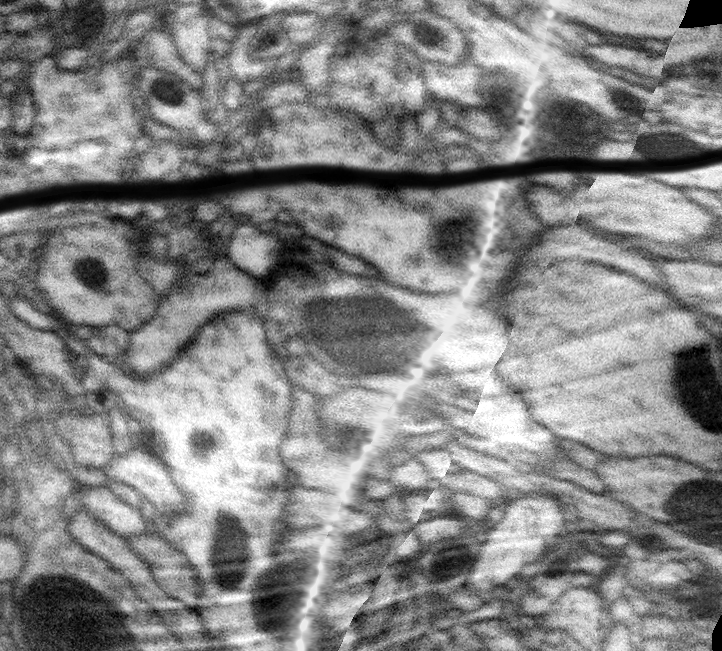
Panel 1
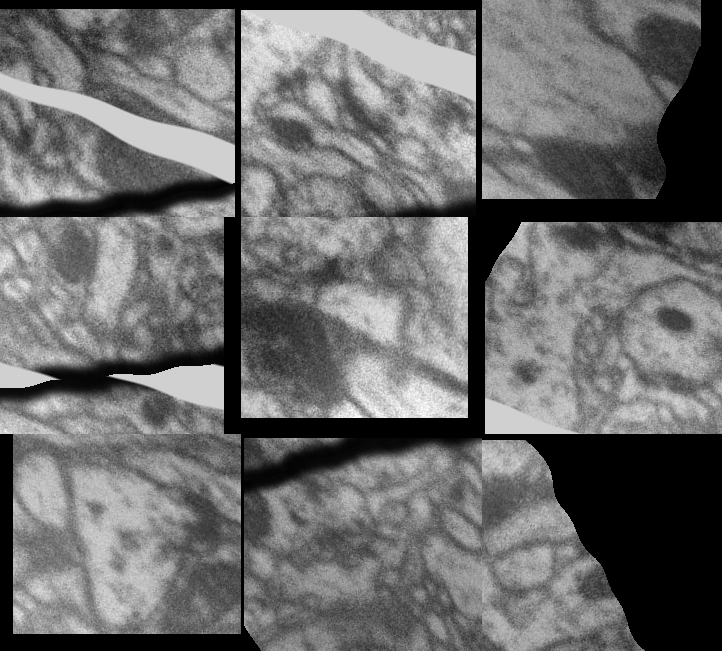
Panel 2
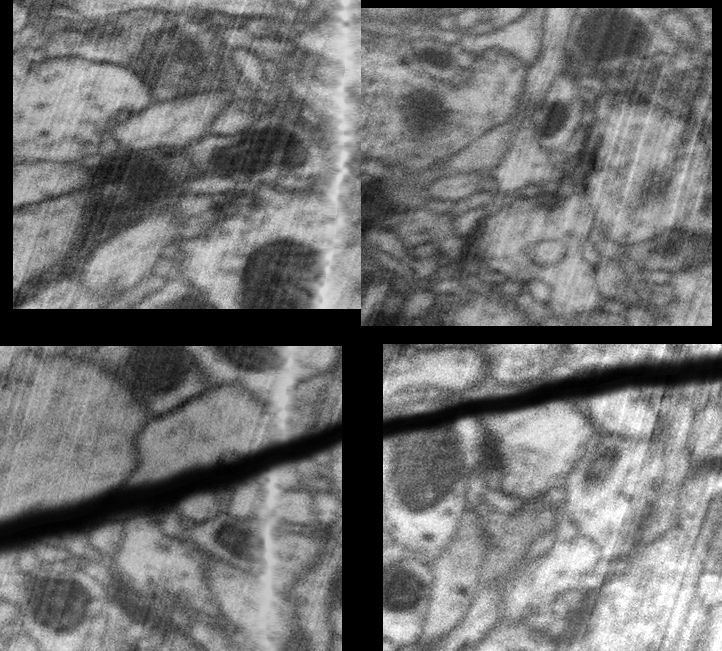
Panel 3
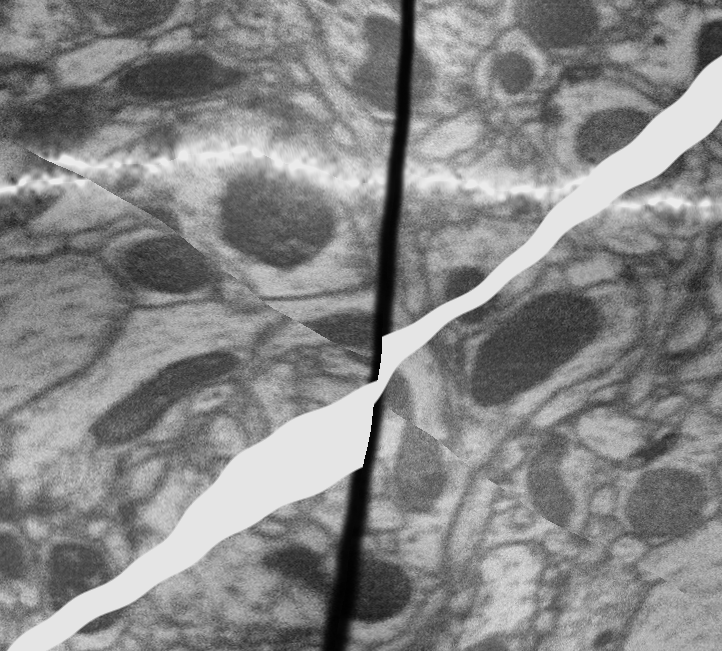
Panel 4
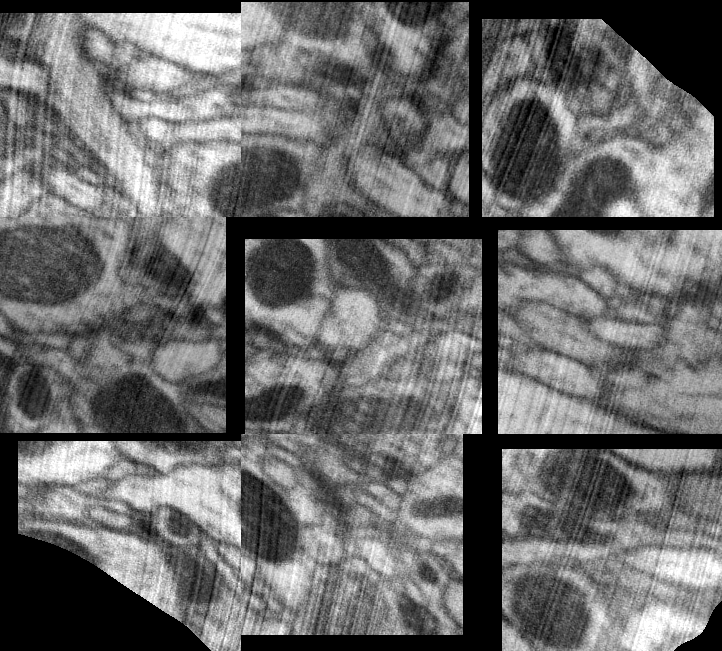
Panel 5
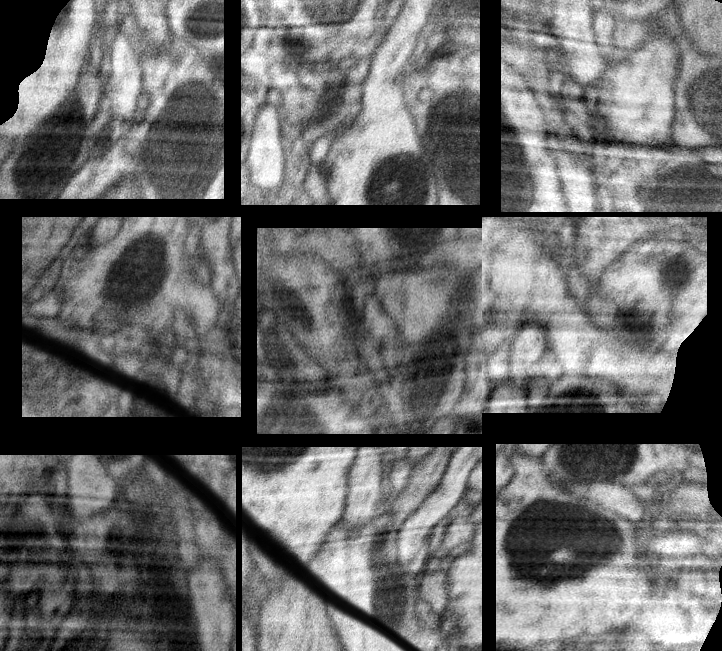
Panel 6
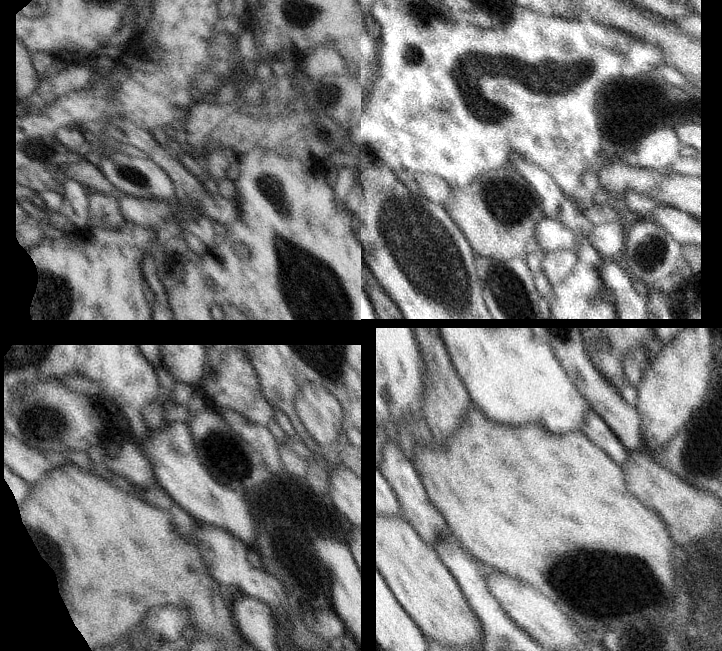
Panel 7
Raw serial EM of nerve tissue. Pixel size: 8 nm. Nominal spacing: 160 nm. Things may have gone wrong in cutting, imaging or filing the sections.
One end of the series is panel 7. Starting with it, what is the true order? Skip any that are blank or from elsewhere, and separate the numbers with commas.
7, 1, 2, 3, 4, 6, 5

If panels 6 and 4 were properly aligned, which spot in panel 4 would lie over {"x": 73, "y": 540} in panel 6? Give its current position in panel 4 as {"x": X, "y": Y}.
{"x": 2, "y": 78}

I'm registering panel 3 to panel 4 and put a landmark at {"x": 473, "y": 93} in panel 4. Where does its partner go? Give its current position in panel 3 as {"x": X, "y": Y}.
{"x": 517, "y": 132}

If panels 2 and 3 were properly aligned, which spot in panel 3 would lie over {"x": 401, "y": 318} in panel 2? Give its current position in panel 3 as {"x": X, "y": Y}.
{"x": 138, "y": 258}

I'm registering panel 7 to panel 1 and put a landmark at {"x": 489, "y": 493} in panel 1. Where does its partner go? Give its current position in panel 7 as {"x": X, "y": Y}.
{"x": 633, "y": 345}

